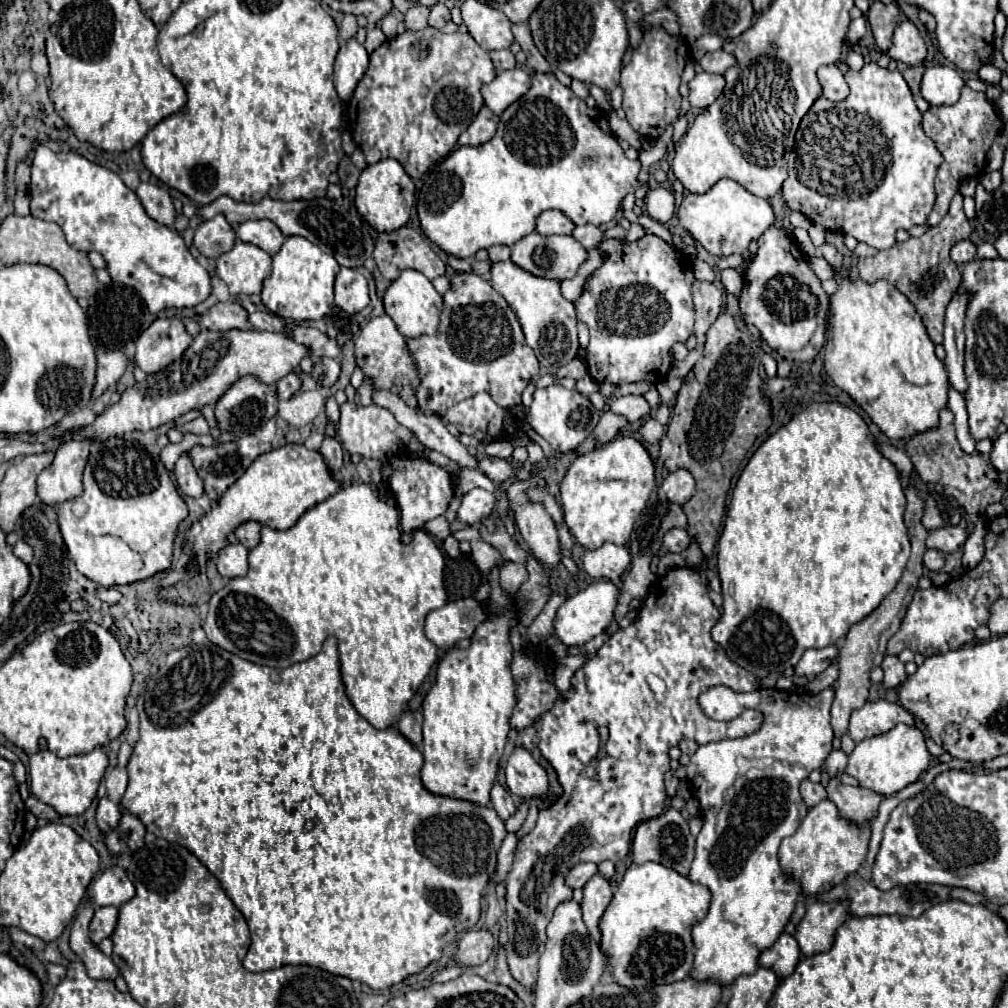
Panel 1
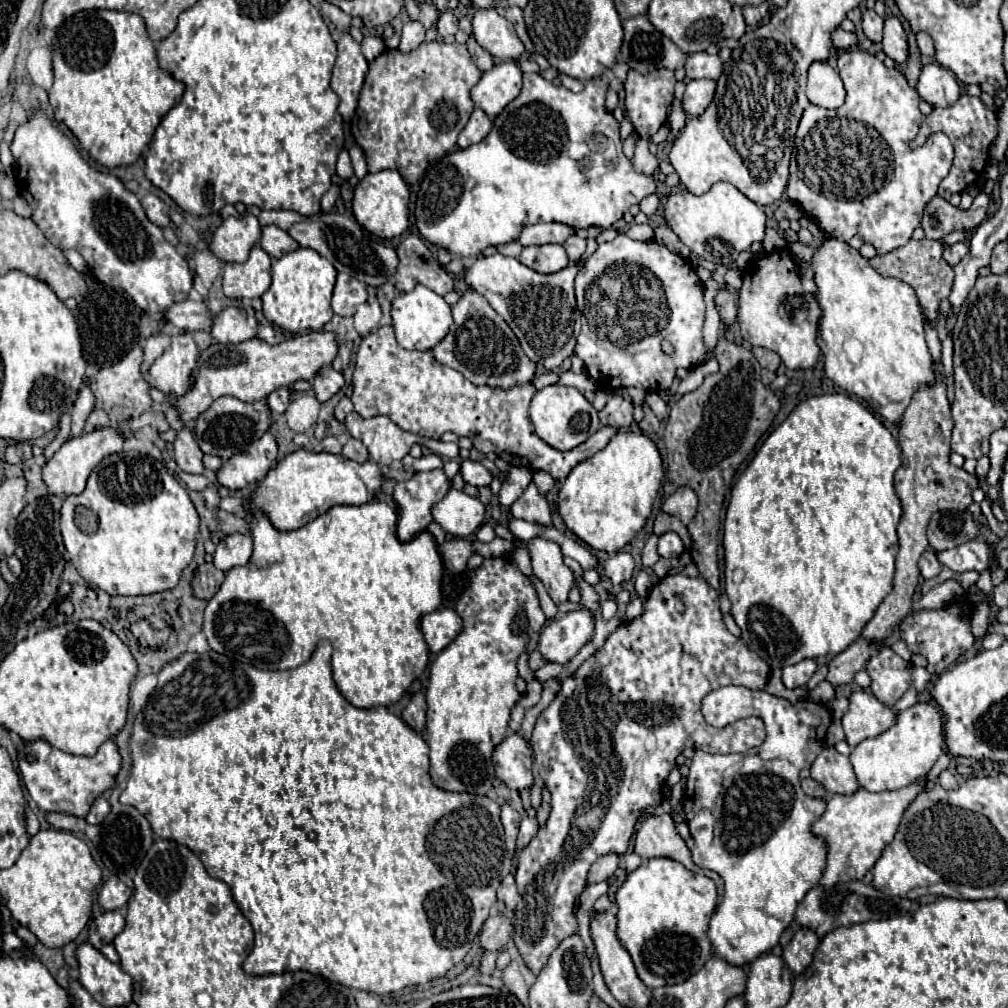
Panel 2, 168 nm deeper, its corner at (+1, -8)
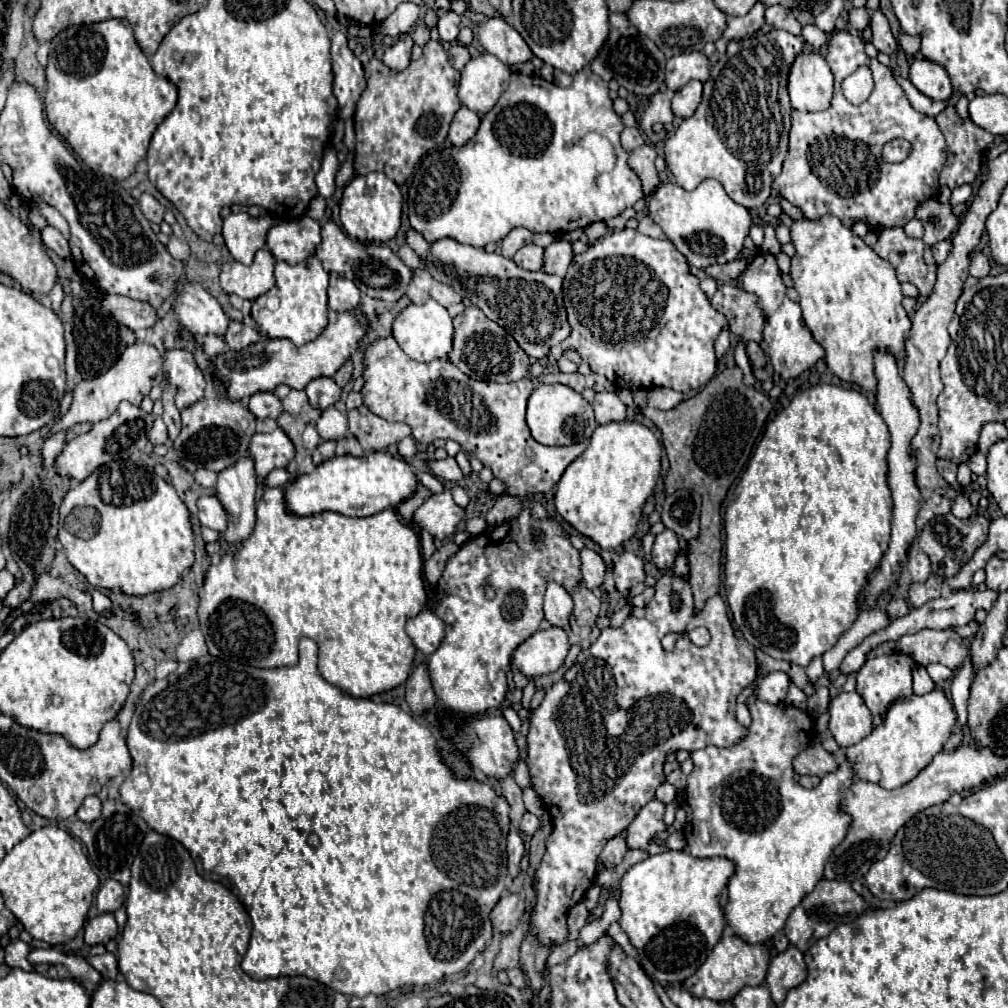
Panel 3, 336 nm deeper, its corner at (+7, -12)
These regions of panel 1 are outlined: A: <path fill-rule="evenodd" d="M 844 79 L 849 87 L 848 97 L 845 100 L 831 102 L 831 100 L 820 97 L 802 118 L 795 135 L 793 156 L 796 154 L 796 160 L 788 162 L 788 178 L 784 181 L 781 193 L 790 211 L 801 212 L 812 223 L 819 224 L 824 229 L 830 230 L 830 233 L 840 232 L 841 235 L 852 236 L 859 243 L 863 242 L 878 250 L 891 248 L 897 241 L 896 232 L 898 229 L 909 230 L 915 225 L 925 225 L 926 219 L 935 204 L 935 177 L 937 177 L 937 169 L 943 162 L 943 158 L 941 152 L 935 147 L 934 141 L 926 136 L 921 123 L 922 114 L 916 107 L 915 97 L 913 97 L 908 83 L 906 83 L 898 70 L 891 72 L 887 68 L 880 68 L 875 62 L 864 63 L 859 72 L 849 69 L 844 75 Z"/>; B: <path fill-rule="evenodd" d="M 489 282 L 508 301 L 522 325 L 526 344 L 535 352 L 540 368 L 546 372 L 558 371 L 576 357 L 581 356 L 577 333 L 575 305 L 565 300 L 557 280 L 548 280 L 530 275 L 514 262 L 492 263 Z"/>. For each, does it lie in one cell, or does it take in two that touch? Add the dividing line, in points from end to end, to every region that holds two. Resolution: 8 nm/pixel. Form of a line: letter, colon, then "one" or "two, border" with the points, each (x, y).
A: one
B: one

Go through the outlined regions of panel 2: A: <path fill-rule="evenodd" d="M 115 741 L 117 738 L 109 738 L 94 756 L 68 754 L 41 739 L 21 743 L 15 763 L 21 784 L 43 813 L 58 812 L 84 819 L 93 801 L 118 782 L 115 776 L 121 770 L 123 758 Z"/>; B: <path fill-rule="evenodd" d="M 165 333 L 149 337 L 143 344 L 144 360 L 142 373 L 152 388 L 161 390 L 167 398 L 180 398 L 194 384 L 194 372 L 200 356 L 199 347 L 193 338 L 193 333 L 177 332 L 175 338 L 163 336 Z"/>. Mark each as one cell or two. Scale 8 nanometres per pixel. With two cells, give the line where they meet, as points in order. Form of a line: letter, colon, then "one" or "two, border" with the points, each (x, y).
A: one
B: one

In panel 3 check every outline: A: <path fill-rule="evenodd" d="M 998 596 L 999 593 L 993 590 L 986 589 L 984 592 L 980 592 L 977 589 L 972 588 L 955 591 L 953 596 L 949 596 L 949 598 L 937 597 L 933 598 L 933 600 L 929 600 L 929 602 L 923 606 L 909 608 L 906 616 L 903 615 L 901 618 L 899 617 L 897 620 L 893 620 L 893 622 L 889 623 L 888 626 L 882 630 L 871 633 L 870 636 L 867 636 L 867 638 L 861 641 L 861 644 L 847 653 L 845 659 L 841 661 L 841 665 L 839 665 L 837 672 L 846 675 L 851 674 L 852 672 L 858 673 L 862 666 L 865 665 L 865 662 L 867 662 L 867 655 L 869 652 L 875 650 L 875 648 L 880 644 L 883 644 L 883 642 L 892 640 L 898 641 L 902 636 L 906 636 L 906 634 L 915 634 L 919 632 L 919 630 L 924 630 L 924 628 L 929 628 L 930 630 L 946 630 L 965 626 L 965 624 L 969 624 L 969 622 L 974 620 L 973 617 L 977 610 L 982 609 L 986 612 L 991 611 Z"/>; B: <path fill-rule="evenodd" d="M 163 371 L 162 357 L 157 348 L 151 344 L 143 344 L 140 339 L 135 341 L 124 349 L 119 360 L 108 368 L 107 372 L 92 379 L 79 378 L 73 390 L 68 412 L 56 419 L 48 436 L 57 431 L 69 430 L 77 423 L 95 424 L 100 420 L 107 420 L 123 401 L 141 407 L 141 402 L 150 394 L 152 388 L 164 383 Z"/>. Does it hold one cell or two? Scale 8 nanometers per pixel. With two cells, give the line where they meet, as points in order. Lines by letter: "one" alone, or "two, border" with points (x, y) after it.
A: one
B: one

